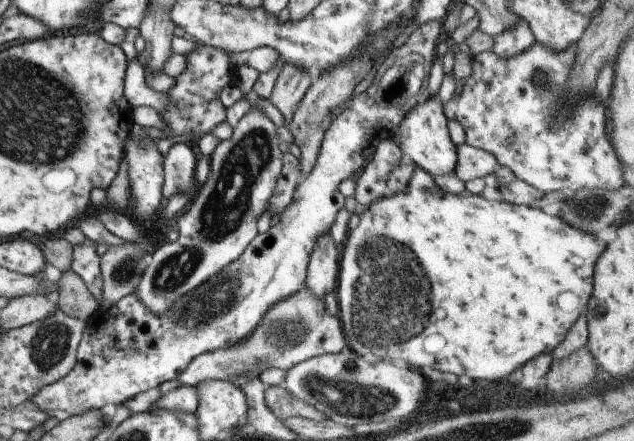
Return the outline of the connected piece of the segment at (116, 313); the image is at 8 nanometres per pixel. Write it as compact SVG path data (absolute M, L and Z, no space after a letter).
M429 20L414 29L404 45L394 49L380 61L370 86L362 94L356 95L351 105L326 127L314 166L303 181L298 183L291 203L280 212L276 225L266 228L264 233L257 234L240 257L201 285L176 298L160 315L152 314L134 293L117 299L108 308L98 306L81 333L72 370L63 379L41 388L28 402L44 411L47 417L53 414L76 416L88 410L98 410L105 405L121 405L139 393L176 379L193 358L207 352L232 348L244 342L274 305L294 296L303 287L312 249L329 233L336 214L344 208L344 198L338 192L338 184L348 178L355 179L371 161L378 143L396 132L405 116L417 104L425 101L425 93L422 90L426 86L431 64L436 57L436 47L442 39L442 31L443 20Z

